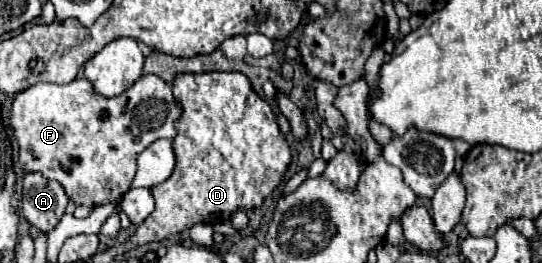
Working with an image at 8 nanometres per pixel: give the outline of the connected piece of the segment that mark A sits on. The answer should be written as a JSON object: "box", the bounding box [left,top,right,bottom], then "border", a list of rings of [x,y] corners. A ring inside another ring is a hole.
{"box":[21,173,69,231],"border":[[[27,173],[23,179],[21,201],[21,211],[25,219],[39,231],[51,231],[63,217],[69,197],[63,191],[61,183],[43,179],[43,175],[39,173]]]}

